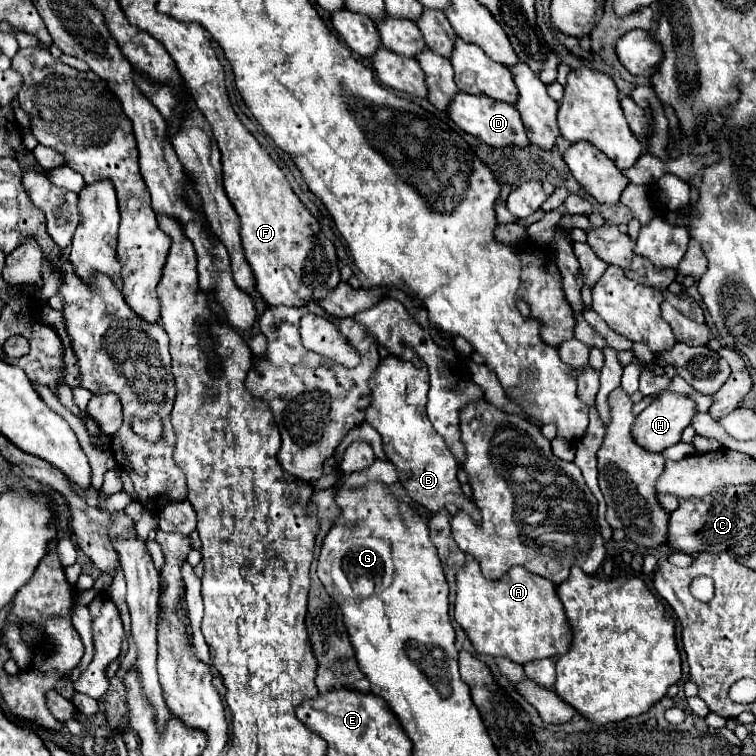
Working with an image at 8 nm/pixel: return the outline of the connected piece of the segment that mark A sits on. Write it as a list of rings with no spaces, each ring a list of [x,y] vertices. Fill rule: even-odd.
[[[468,561],[458,571],[458,591],[454,603],[454,619],[470,637],[478,653],[492,657],[508,657],[514,663],[528,663],[544,657],[558,657],[568,651],[572,633],[564,615],[564,607],[556,597],[556,585],[548,579],[512,567],[500,579],[486,579],[478,561]]]

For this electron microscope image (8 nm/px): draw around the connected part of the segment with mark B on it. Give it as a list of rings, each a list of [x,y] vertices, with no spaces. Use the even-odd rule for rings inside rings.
[[[388,355],[380,361],[374,377],[372,401],[366,409],[366,421],[380,433],[384,453],[396,465],[400,483],[406,487],[410,499],[424,505],[430,511],[438,511],[444,505],[458,505],[458,509],[472,515],[478,521],[478,509],[470,499],[464,497],[456,479],[458,463],[450,455],[450,449],[442,435],[438,435],[426,417],[426,403],[429,390],[429,375],[425,365],[417,366]]]

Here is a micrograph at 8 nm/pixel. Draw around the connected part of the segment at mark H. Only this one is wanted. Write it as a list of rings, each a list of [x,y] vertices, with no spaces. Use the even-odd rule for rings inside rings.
[[[666,391],[658,397],[654,397],[652,403],[638,415],[638,419],[634,423],[634,429],[632,429],[634,439],[650,451],[664,451],[666,447],[672,447],[674,443],[680,441],[682,431],[692,423],[696,413],[698,413],[696,403],[688,395]]]

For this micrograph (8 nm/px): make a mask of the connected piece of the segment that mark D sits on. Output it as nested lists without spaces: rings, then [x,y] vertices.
[[[458,91],[454,95],[454,99],[450,101],[448,109],[446,109],[448,117],[466,133],[476,135],[478,139],[482,139],[484,143],[488,143],[490,147],[504,147],[504,145],[520,145],[524,147],[528,143],[526,137],[526,129],[522,125],[520,113],[516,111],[514,105],[504,103],[504,101],[492,101],[486,95],[470,95],[470,93],[462,93]]]

